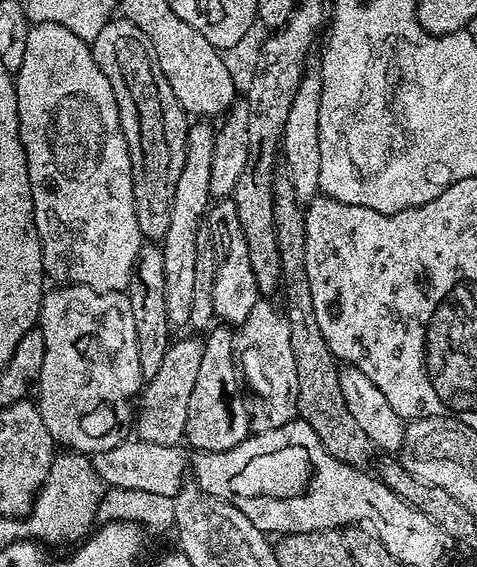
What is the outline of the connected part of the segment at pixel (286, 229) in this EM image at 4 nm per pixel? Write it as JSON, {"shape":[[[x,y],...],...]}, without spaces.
{"shape":[[[282,162],[277,163],[274,174],[274,230],[282,267],[280,275],[282,311],[290,326],[290,346],[293,347],[294,366],[297,371],[297,415],[314,430],[323,448],[332,457],[348,465],[367,467],[366,464],[368,462],[370,464],[373,459],[374,449],[366,434],[351,417],[350,410],[346,409],[342,388],[338,383],[340,369],[338,362],[326,344],[322,330],[319,329],[318,318],[315,317],[313,294],[309,274],[306,272],[304,211],[301,201],[297,200],[294,194],[290,174]]]}

